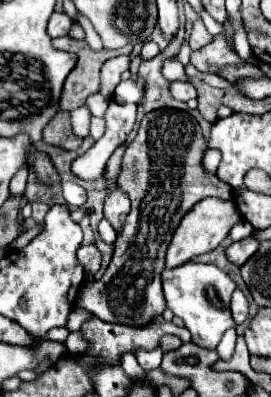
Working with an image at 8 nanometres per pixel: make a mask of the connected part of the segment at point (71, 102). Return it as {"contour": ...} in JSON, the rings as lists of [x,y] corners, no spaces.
{"contour":[[[61,36],[53,40],[53,46],[59,50],[69,50],[77,54],[77,66],[71,70],[71,74],[65,80],[63,94],[61,94],[61,110],[75,110],[85,104],[87,96],[99,92],[99,70],[105,60],[119,56],[119,54],[131,54],[133,46],[123,46],[119,50],[91,50],[85,40],[75,40],[69,36]]]}

